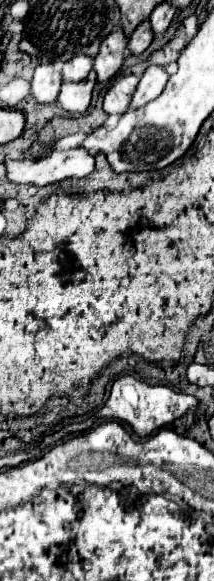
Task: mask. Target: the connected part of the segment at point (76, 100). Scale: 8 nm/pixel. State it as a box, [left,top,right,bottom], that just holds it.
[58,72,96,114]

